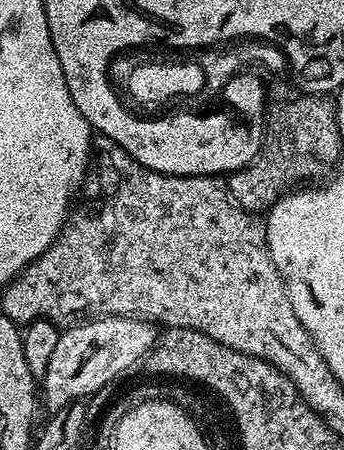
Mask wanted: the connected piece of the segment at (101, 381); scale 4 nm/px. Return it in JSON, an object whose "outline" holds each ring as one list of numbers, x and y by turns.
{"outline":[[97,316,76,324,68,327,73,329,65,328,61,332,50,355,50,363,46,363,46,375,42,379,42,405,48,408,49,414,57,413,74,399,88,399,91,393,98,392,103,385,122,376,135,361,143,362,152,352,158,336,157,326,142,317]]}

